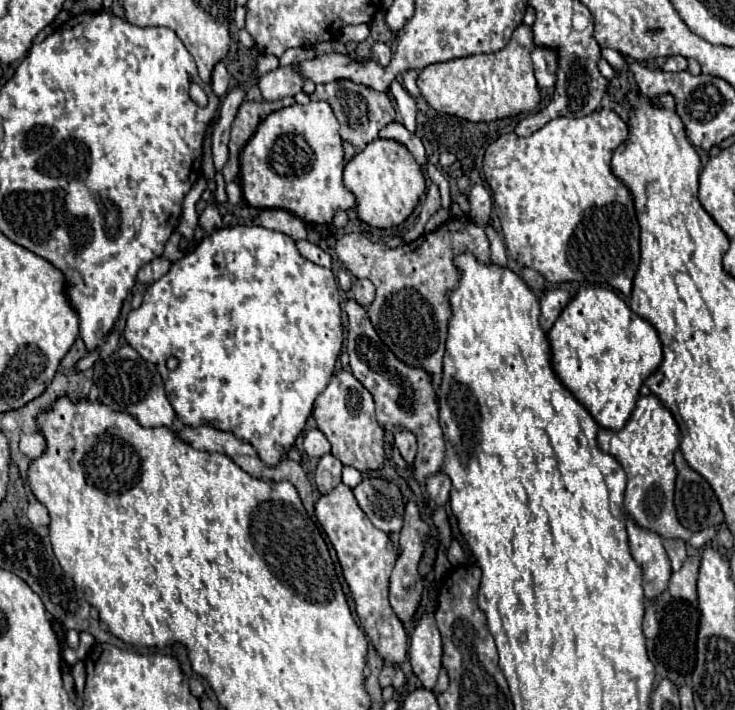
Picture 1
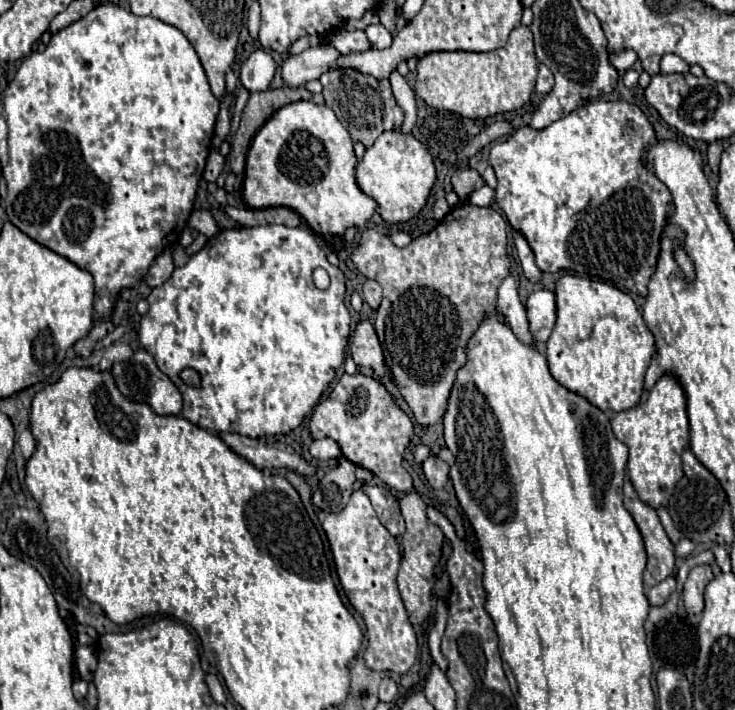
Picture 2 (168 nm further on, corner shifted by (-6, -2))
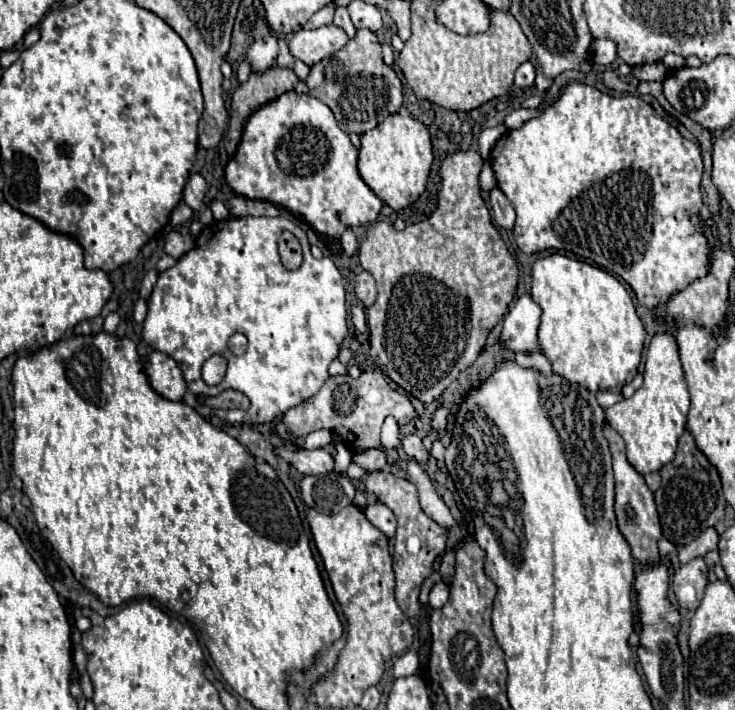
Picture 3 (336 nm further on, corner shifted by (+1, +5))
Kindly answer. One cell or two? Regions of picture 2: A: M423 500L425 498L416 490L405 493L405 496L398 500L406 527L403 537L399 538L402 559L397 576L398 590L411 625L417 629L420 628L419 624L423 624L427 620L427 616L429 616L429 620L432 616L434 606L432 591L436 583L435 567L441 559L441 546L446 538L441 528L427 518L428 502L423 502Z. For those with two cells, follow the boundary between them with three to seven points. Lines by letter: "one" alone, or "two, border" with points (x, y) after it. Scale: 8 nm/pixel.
A: one

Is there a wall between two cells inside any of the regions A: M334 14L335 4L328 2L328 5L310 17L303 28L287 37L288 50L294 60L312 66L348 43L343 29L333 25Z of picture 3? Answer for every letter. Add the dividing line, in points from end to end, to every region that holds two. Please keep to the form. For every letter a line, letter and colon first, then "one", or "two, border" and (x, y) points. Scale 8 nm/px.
A: two, border (332, 24), (324, 24), (310, 29), (302, 28)

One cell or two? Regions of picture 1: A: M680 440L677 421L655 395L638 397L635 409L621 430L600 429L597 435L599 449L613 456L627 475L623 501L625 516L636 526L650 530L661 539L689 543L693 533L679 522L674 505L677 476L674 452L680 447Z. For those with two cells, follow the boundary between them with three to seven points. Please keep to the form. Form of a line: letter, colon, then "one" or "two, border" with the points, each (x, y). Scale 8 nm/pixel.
A: one

